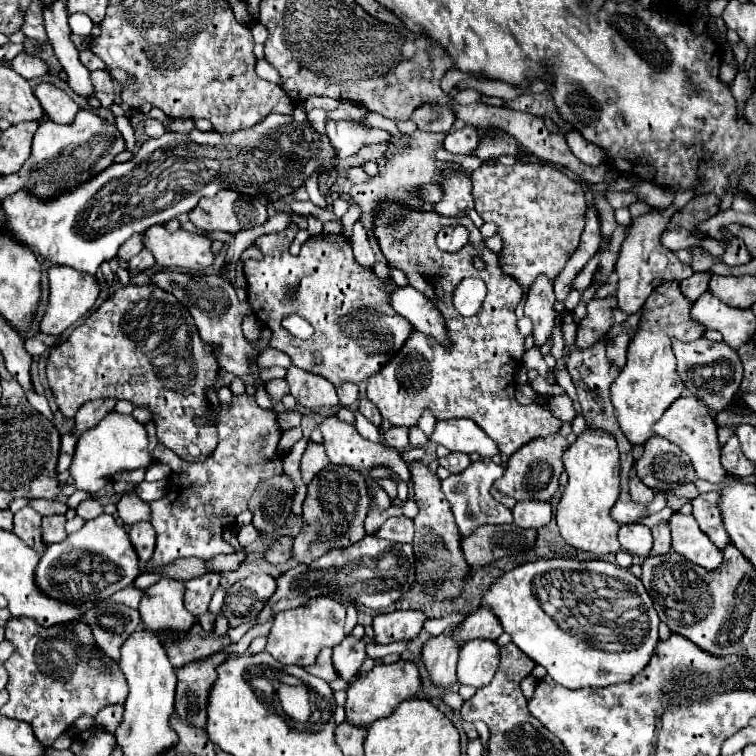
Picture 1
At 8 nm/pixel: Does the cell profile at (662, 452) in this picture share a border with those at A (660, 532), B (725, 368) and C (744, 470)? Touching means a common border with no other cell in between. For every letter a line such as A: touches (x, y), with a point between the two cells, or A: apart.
A: apart
B: apart
C: apart

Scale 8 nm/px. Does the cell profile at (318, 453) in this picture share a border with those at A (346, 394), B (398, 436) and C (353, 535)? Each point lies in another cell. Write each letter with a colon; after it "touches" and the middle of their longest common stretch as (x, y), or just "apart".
A: apart
B: apart
C: touches (317, 473)

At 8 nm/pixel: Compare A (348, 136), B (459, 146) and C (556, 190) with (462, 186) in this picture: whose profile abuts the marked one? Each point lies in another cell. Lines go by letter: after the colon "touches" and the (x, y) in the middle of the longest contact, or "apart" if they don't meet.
A: apart
B: apart
C: touches (471, 192)

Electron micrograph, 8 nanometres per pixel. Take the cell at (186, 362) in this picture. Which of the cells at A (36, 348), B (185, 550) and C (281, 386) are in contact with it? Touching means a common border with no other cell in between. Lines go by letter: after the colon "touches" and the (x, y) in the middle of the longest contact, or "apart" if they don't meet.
A: touches (52, 346)
B: touches (194, 461)
C: apart

